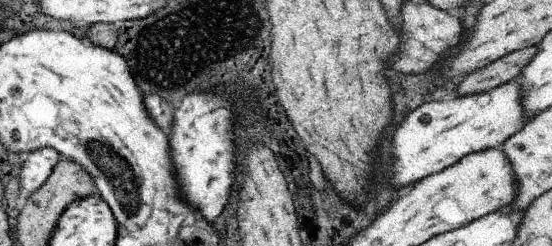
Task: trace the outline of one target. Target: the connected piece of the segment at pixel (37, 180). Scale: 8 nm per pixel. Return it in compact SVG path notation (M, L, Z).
M41 147L30 152L20 172L21 201L34 193L52 173L53 167L62 159L59 151L51 147Z

